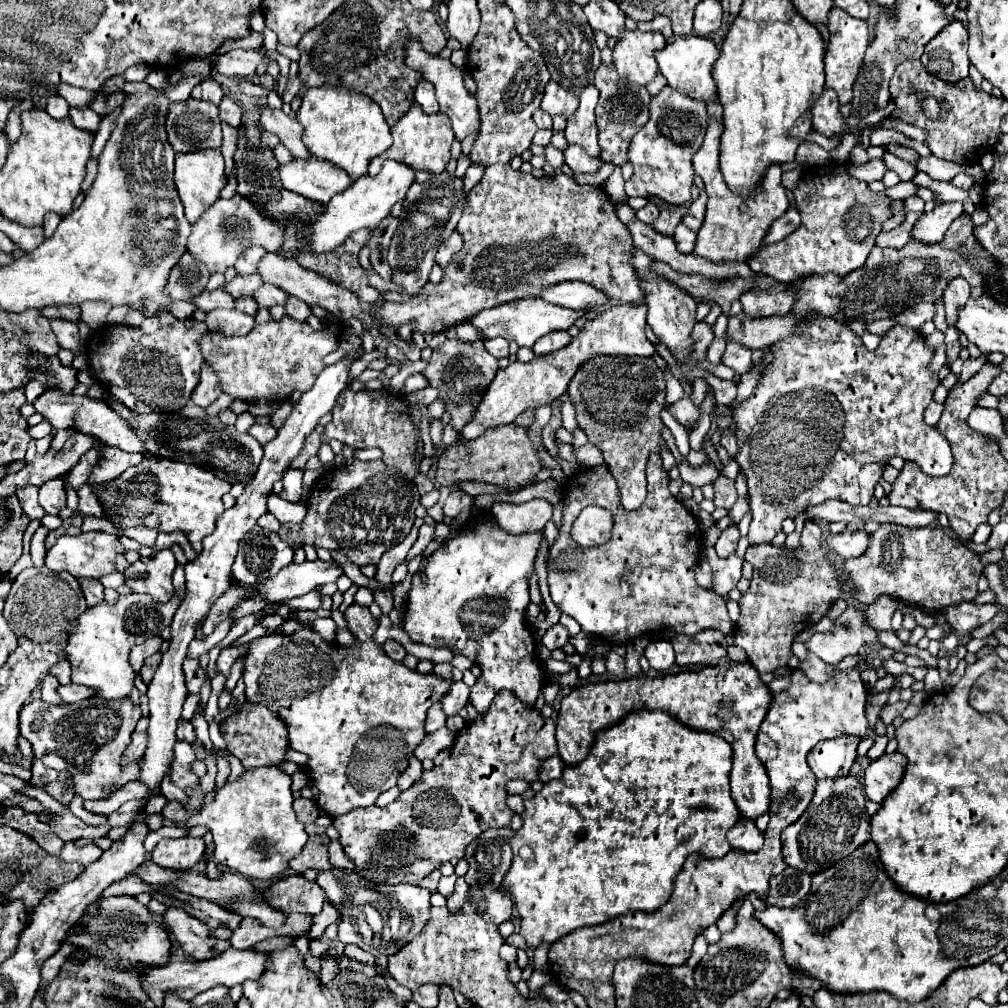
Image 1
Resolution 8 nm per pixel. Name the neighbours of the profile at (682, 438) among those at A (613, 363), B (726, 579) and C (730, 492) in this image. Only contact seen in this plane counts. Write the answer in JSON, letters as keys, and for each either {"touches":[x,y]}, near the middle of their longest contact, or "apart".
{"A":{"touches":[661,417]},"B":"apart","C":"apart"}

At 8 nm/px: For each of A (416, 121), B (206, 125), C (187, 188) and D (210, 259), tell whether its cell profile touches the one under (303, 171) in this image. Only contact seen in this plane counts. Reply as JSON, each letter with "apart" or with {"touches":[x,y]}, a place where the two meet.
{"A":"apart","B":"apart","C":"apart","D":{"touches":[336,193]}}

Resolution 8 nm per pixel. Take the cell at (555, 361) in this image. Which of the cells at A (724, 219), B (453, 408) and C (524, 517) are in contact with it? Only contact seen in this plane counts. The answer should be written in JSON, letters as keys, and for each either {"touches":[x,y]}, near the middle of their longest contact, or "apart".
{"A":"apart","B":{"touches":[481,400]},"C":"apart"}

